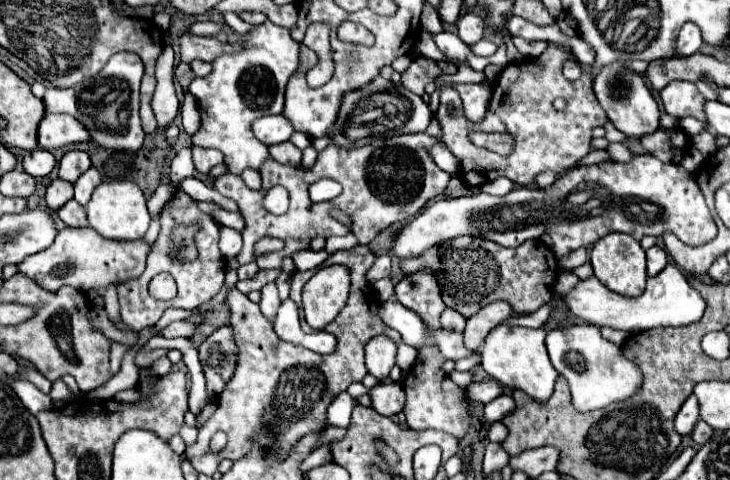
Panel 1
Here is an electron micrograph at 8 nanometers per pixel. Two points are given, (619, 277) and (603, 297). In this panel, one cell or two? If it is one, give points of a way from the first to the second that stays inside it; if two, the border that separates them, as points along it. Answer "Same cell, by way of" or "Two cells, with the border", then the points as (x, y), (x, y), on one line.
Two cells, with the border (594, 275), (609, 290), (628, 297), (640, 296), (644, 292), (648, 277)

